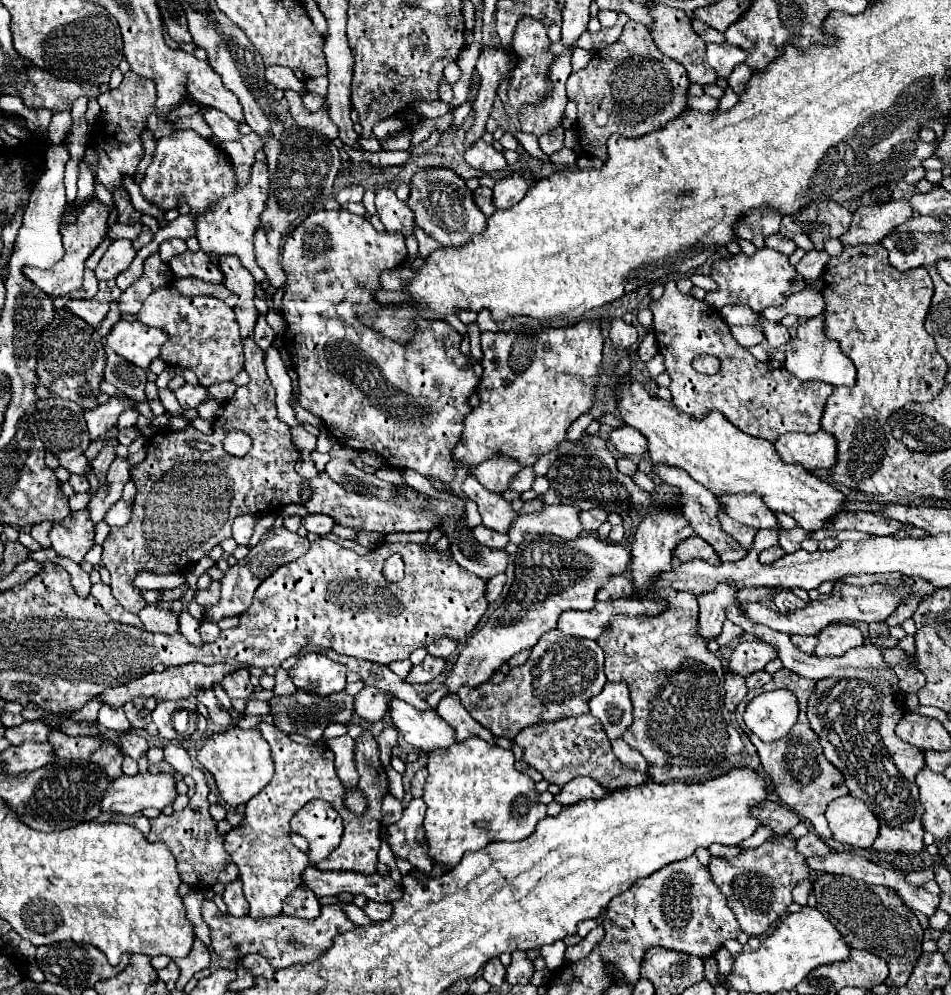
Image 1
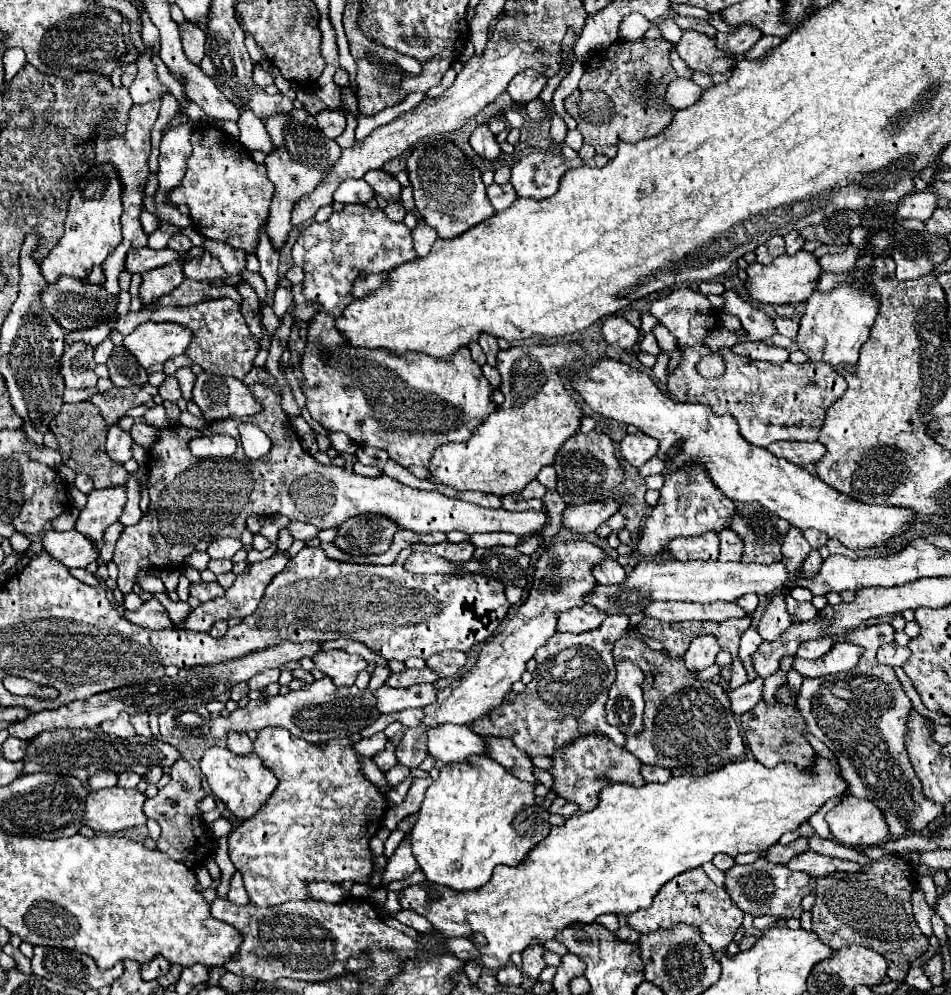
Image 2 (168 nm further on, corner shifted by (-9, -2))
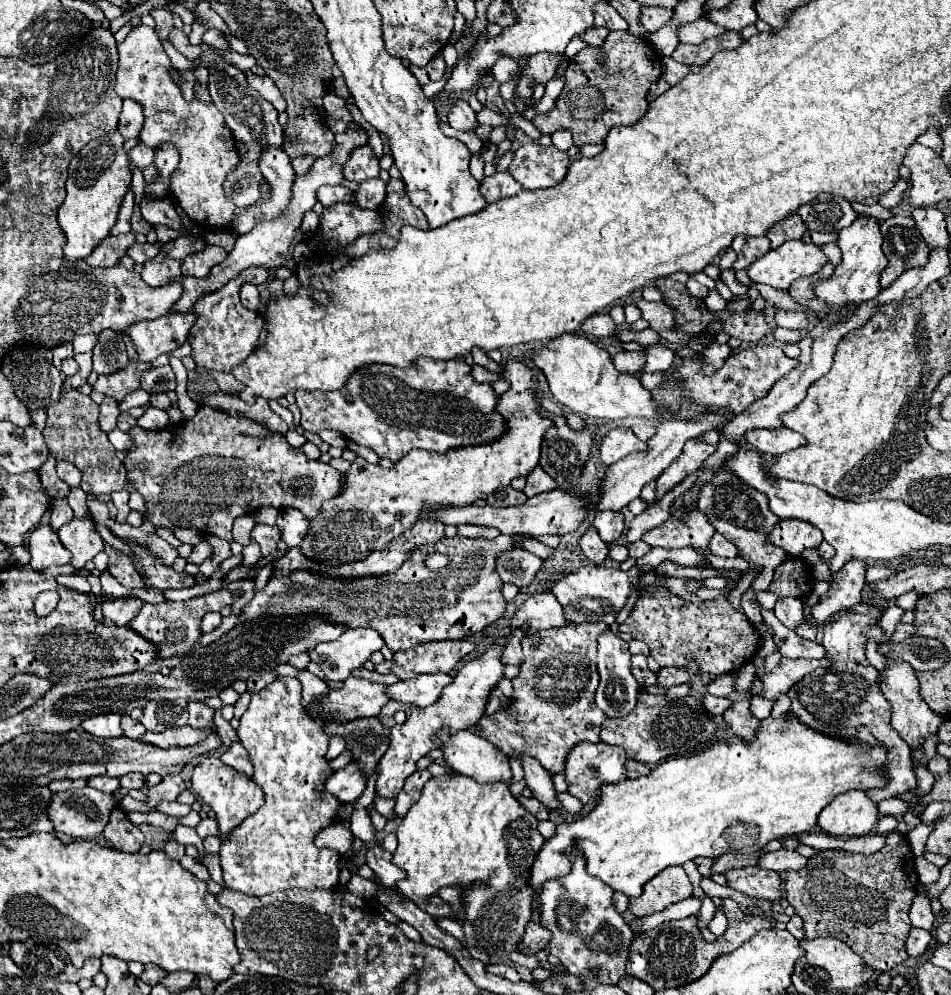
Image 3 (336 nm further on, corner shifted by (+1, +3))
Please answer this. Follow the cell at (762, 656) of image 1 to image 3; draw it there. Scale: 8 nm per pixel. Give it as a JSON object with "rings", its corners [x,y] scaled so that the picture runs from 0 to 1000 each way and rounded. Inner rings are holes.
{"rings":[[[893,562],[880,576],[876,576],[872,594],[863,600],[861,608],[853,612],[857,628],[865,628],[878,616],[889,614],[905,606],[905,592],[910,588],[912,566],[905,562]]]}

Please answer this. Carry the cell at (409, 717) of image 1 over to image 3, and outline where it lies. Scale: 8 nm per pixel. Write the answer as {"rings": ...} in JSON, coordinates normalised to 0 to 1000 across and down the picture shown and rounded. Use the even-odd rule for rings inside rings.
{"rings":[[[464,735],[462,743],[466,747],[464,753],[468,755],[470,769],[476,775],[481,775],[483,779],[491,779],[502,787],[521,787],[521,785],[525,785],[525,787],[537,789],[539,777],[537,777],[537,771],[535,771],[535,763],[531,761],[531,757],[527,759],[527,755],[518,747],[514,747],[512,743],[502,741],[495,735],[483,735],[478,739],[472,739],[472,735]]]}

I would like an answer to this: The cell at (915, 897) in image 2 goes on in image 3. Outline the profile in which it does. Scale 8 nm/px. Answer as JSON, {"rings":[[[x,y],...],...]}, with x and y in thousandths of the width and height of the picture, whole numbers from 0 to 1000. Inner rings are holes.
{"rings":[[[958,934],[954,946],[952,946],[952,954],[956,962],[966,962],[973,958],[975,948],[979,946],[979,938],[973,934]]]}

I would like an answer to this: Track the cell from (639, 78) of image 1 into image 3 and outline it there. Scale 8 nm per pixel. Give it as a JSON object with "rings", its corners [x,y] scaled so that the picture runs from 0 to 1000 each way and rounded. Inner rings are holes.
{"rings":[[[640,31],[640,35],[638,35],[636,43],[632,45],[632,49],[617,47],[617,49],[611,49],[607,55],[603,55],[598,59],[594,77],[596,77],[594,89],[586,97],[584,108],[573,116],[563,116],[560,126],[573,136],[584,134],[586,130],[598,130],[598,132],[603,132],[605,146],[609,146],[609,148],[617,146],[617,144],[632,146],[642,128],[670,124],[678,116],[678,112],[682,108],[682,104],[680,104],[682,87],[685,87],[685,83],[689,83],[695,77],[695,61],[693,61],[691,55],[682,55],[682,53],[676,51],[676,41],[672,37],[668,37],[668,35],[659,33],[659,31]],[[630,57],[636,57],[634,65],[628,63]]]}

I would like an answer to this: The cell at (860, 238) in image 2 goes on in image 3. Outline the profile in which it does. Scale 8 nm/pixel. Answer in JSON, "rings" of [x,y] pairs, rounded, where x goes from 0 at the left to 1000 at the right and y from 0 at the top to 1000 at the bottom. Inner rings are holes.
{"rings":[[[901,218],[893,228],[882,232],[880,246],[886,252],[884,266],[878,270],[878,274],[872,280],[857,284],[857,296],[870,303],[872,307],[876,307],[876,313],[886,311],[891,307],[903,307],[924,296],[926,292],[924,276],[933,266],[933,260],[926,252],[928,238],[924,232],[924,222],[920,218]]]}

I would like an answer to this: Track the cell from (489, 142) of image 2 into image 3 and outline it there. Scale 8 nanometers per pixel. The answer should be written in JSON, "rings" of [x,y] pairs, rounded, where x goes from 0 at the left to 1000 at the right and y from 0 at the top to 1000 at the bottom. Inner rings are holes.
{"rings":[[[481,99],[481,104],[474,104],[470,122],[476,130],[483,130],[483,132],[497,132],[502,128],[499,112],[493,108],[489,99]]]}

